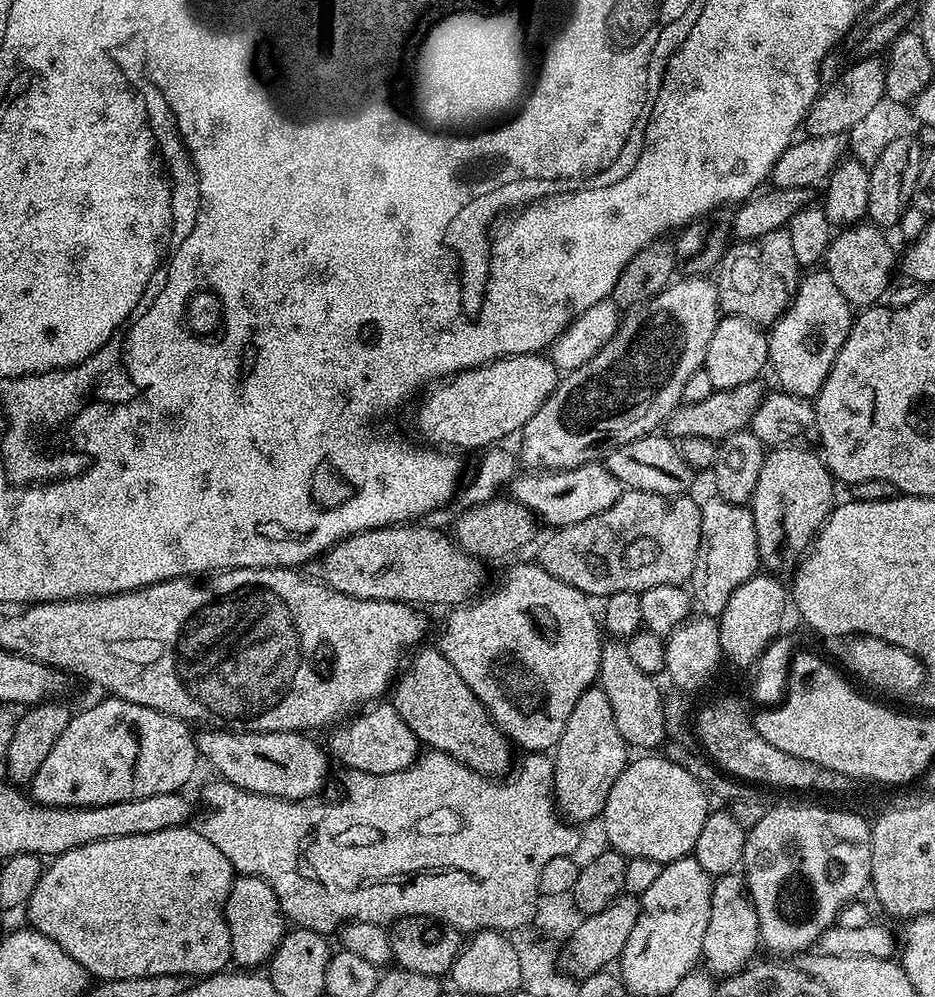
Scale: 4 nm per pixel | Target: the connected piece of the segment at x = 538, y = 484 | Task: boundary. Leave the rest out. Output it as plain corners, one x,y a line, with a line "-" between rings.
604,462
583,464
577,468
528,470
517,475
510,484
511,499
529,508
543,523
545,520
552,530
582,522
594,514
602,514
602,510
610,510
625,490
624,484
610,474

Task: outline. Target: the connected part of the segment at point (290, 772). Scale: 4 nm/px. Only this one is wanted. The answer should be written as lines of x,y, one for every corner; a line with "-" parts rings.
223,728
200,730
195,733
196,751
217,768
219,775
235,788
253,792
259,796
274,796
278,800
303,800
316,798
324,788
328,776
330,756
304,732
225,732

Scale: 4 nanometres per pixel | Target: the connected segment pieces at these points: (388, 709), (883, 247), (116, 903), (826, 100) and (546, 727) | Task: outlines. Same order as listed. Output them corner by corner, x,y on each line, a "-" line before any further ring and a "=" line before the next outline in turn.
376,702
357,711
351,719
341,723
332,734
331,759
341,760
346,766
345,769
353,772
365,772
375,776
394,774
415,764
422,752
420,741
412,733
410,726
402,722
398,710
391,702
=
861,222
837,231
828,243
826,270
834,278
834,286
842,290
849,304
872,306
884,296
888,283
892,280
892,267
897,267
898,256
892,253
883,231
871,222
=
192,826
179,828
167,828
158,830
154,834
134,834
126,838
106,838
98,842
90,842
86,846
78,846
66,850
62,855
55,857
52,864
41,871
38,882
30,894
26,911
28,911
27,923
37,932
41,932
46,938
58,942
78,966
82,966
89,977
97,981
121,980
122,978
142,978
148,975
188,975
193,978
214,976
217,972
225,971
232,960
232,947
230,946
230,930
224,920
224,907
228,901
228,895
232,889
234,869
230,858
210,842
199,830
=
868,54
852,64
832,85
821,87
816,101
808,108
808,115
804,117
803,131
810,136
825,136
826,134
843,135
862,122
862,118
878,102
885,98
884,87
886,86
886,74
882,67
879,55
=
536,562
514,565
497,582
496,588
490,588
479,598
473,599
467,604
453,607
449,611
452,613
449,614
448,621
444,624
444,633
441,634
440,641
438,641
439,650
450,662
450,666
454,666
454,670
458,670
462,682
466,682
466,686
470,686
470,690
474,690
478,702
482,702
482,706
488,711
488,717
500,727
505,736
512,741
517,749
528,748
524,750
527,750
529,753
555,749
559,739
562,738
563,728
567,724
567,719
570,718
571,711
574,710
574,704
584,691
597,683
600,674
602,628
598,623
597,613
596,616
592,613
592,608
588,605
591,604
589,597
579,592
574,586
566,586
566,582
554,578
554,574
546,574
546,570
542,570
539,563

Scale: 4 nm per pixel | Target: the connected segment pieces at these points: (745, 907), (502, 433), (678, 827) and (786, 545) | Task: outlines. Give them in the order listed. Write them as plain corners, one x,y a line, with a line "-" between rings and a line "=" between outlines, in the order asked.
739,871
715,877
710,898
710,922
706,922
706,938
702,938
702,964
716,978
735,976
753,963
756,947
761,947
758,914
748,897
748,885
=
535,352
491,360
481,368
457,372
439,386
433,387
427,393
429,396
421,402
416,412
419,439
448,450
484,450
499,445
507,441
504,440
507,436
515,437
524,429
526,422
538,414
542,402
546,402
546,398
550,398
552,391
560,384
561,375
560,369
547,355
=
644,754
641,760
634,759
624,768
620,777
606,798
602,821
604,832
613,849
626,858
650,858
661,866
672,864
689,855
698,842
698,833
702,831
702,822
706,822
710,811
709,793
698,783
694,774
686,774
682,766
664,759
660,754
=
776,446
765,455
762,462
762,474
758,474
758,486
750,501
754,526
758,534
758,554
760,563
769,573
791,573
799,565
803,555
812,546
817,532
824,527
824,522
831,514
836,492
832,489
834,477
825,466
823,459
815,451
807,452
796,446

